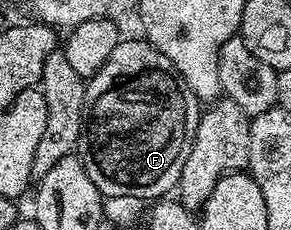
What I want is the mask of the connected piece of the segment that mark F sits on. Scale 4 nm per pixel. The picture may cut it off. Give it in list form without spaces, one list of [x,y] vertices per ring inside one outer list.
[[[120,39],[119,44],[113,46],[113,54],[109,54],[105,66],[86,81],[81,159],[89,178],[93,178],[93,186],[97,186],[104,197],[132,196],[144,202],[155,202],[176,191],[181,166],[185,166],[191,141],[195,139],[201,104],[177,74],[173,62],[146,39],[138,39]]]

